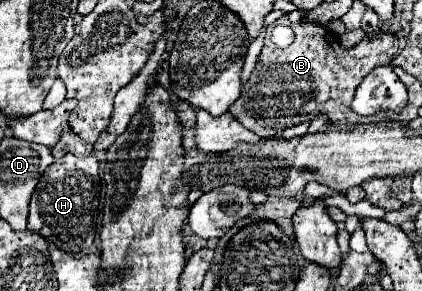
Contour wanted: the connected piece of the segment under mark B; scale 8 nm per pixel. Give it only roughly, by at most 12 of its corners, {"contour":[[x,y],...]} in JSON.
{"contour":[[311,22],[267,32],[231,114],[259,138],[325,114],[361,124],[355,90],[391,64],[397,36],[343,48]]}

